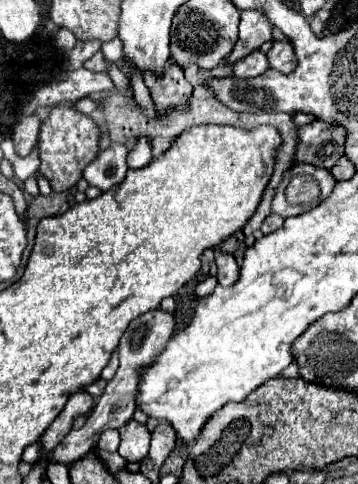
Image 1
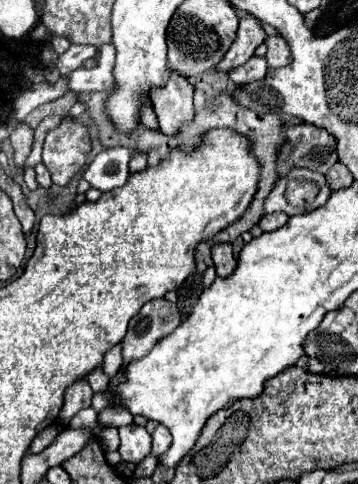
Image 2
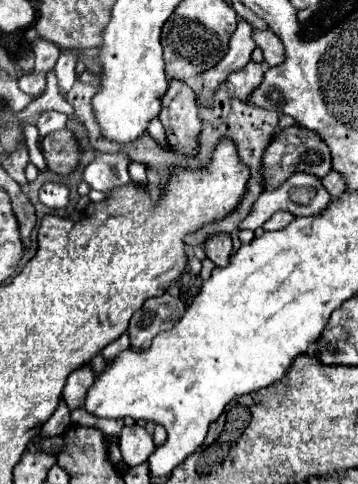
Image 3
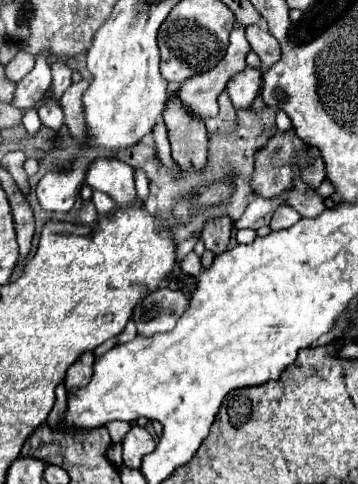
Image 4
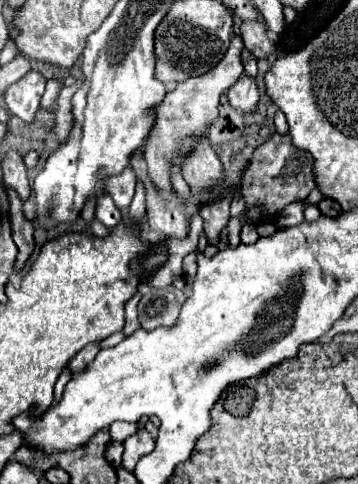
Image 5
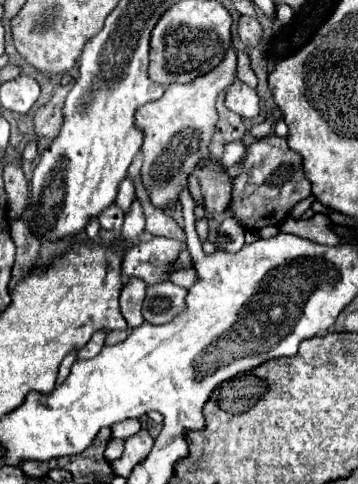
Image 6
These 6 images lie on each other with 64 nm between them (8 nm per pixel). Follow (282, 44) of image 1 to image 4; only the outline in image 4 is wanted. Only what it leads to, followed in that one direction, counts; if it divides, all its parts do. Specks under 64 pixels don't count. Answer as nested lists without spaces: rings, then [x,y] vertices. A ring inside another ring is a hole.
[[[256,24],[246,26],[246,40],[252,52],[256,52],[258,58],[262,60],[262,66],[272,66],[280,58],[280,44],[268,32],[268,28],[262,28]]]

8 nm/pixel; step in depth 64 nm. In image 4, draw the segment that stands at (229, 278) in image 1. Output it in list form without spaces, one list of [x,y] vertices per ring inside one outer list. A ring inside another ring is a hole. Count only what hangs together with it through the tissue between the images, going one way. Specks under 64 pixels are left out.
[[[230,216],[210,218],[202,228],[202,242],[206,244],[208,250],[212,250],[214,254],[220,254],[220,252],[224,252],[228,248],[230,228],[232,228]]]

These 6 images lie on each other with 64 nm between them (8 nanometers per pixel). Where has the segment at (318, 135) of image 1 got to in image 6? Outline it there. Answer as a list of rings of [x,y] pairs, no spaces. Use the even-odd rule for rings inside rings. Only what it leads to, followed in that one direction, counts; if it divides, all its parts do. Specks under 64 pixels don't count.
[[[264,136],[248,146],[242,160],[240,174],[232,180],[232,200],[228,210],[234,214],[240,226],[248,230],[260,230],[264,226],[280,226],[296,202],[310,196],[310,182],[304,178],[302,162],[296,152],[286,144],[286,138]]]

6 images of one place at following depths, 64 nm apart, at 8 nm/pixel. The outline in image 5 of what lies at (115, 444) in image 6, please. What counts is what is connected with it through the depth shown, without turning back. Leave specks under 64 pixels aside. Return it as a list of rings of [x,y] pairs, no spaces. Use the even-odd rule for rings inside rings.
[[[110,442],[108,450],[106,450],[106,460],[110,464],[120,464],[122,462],[122,444],[120,442]]]

